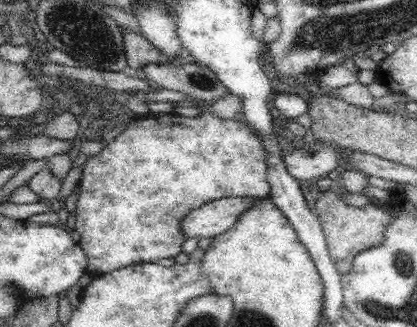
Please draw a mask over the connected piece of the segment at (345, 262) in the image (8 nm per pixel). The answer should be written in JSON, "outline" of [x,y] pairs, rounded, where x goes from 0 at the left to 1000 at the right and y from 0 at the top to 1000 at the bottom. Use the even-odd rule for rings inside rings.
{"outline":[[[801,584],[763,590],[760,599],[760,664],[770,682],[775,716],[789,765],[794,795],[803,807],[808,829],[823,841],[842,829],[851,780],[875,761],[897,758],[899,749],[923,737],[926,691],[942,673],[938,645],[918,645],[899,627],[885,624],[875,639],[849,639],[827,627],[820,602]]]}

